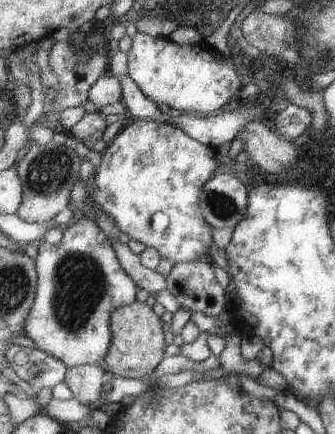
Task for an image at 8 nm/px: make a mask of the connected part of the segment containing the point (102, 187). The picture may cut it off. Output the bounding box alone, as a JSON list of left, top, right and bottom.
[74,119,216,264]

